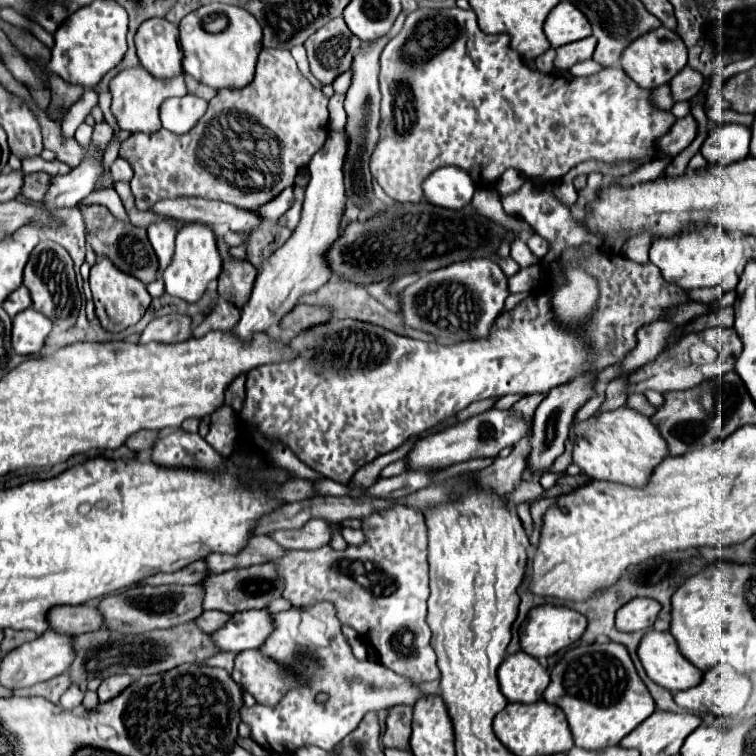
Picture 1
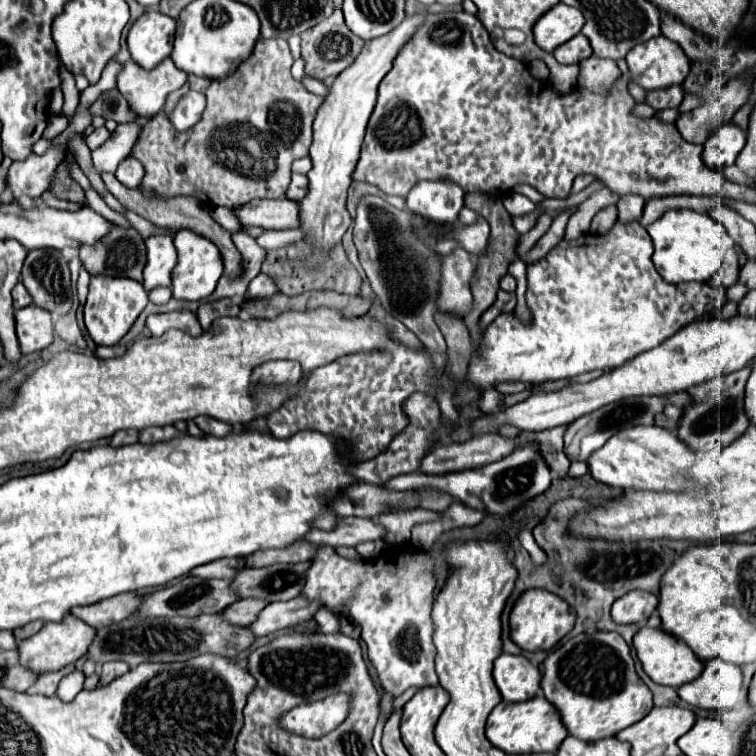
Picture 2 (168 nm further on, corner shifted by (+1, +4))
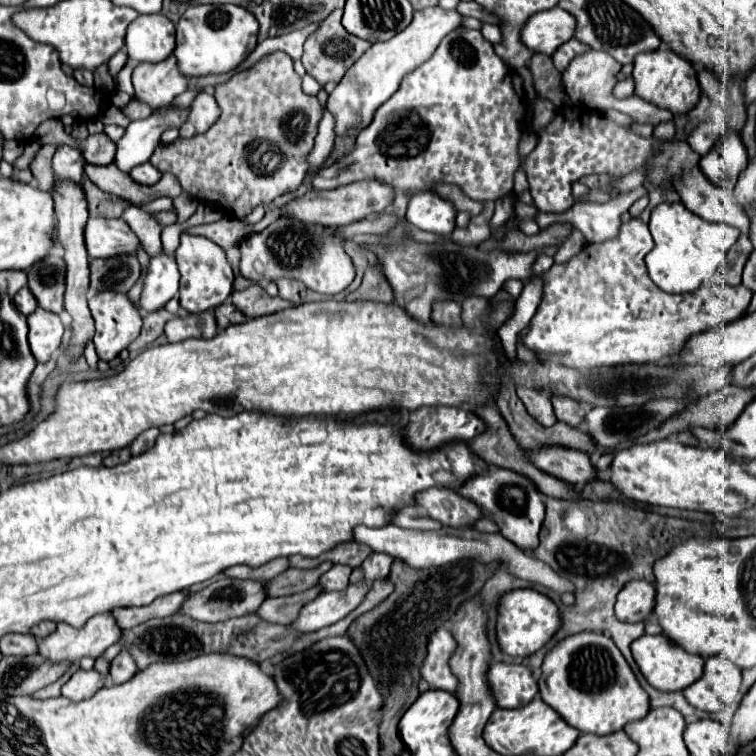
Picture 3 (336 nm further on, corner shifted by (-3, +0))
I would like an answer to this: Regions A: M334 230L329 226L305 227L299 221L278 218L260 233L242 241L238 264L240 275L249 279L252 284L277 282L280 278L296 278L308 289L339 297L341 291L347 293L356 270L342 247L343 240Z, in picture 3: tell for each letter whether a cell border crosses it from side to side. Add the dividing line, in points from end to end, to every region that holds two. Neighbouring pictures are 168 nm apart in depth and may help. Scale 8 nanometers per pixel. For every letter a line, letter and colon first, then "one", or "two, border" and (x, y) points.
A: one

